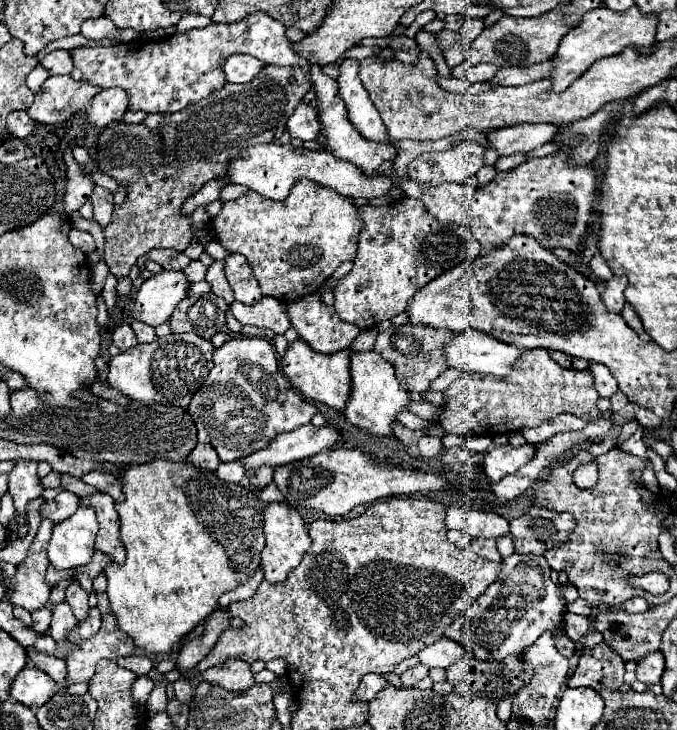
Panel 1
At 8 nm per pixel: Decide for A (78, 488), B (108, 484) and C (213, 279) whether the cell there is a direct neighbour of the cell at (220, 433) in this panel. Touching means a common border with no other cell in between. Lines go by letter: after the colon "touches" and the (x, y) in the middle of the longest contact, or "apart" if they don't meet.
A: apart
B: apart
C: apart

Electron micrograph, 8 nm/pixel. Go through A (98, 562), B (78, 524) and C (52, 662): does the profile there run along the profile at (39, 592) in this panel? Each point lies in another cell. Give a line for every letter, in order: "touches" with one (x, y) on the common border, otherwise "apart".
A: apart
B: touches (48, 543)
C: apart

